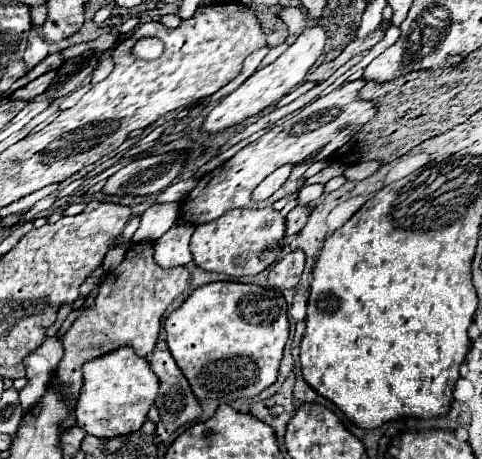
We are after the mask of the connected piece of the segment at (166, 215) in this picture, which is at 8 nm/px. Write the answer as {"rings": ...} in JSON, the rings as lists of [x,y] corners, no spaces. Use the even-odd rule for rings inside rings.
{"rings":[[[154,202],[140,216],[140,226],[138,226],[132,240],[156,242],[178,220],[178,210],[180,210],[180,202],[166,202],[166,204]]]}

